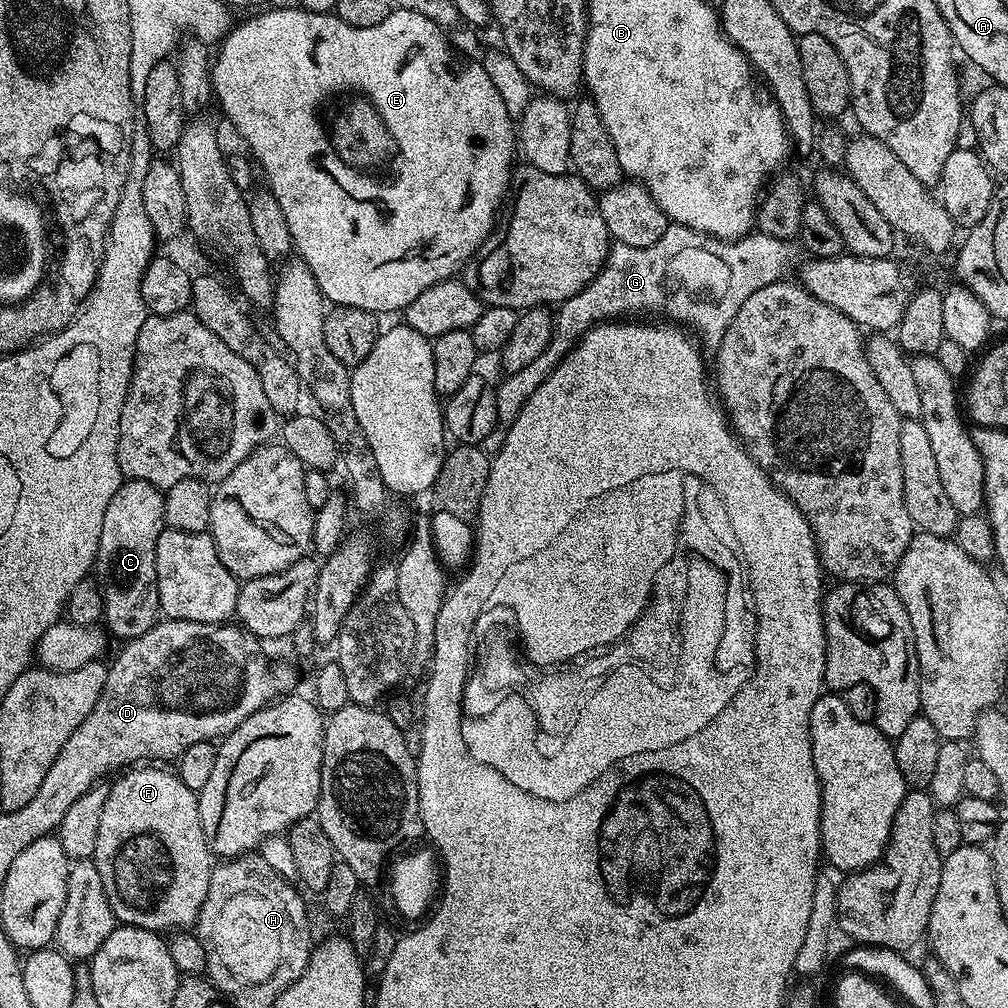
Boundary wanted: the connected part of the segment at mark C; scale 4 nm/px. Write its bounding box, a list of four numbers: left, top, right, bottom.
[94,479,165,642]

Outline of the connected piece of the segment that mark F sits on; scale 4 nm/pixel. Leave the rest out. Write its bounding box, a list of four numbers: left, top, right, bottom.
[94,766,214,934]

